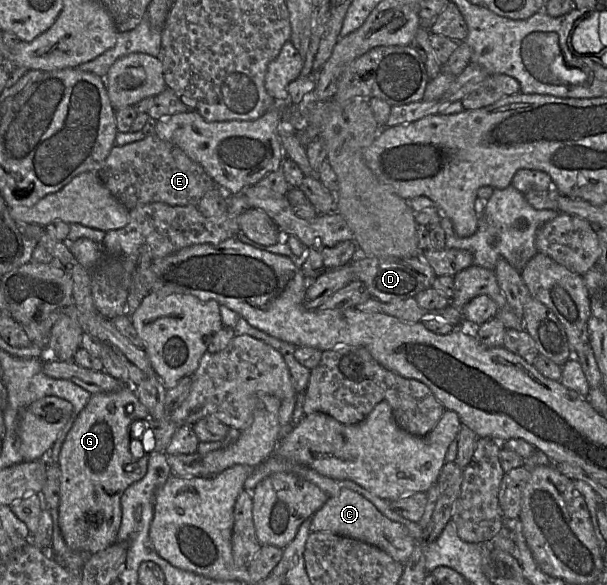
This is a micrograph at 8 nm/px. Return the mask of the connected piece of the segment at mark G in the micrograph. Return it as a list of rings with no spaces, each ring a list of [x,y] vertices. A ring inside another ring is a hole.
[[[124,385],[110,393],[91,394],[86,406],[76,417],[62,444],[57,463],[61,472],[58,523],[65,543],[71,550],[92,555],[116,542],[122,516],[121,496],[126,488],[144,477],[148,468],[149,453],[142,456],[135,449],[132,450],[131,426],[134,427],[134,421],[138,419],[148,418],[149,412],[139,401],[132,385]],[[92,516],[96,518],[95,522],[88,521],[87,518]]]

